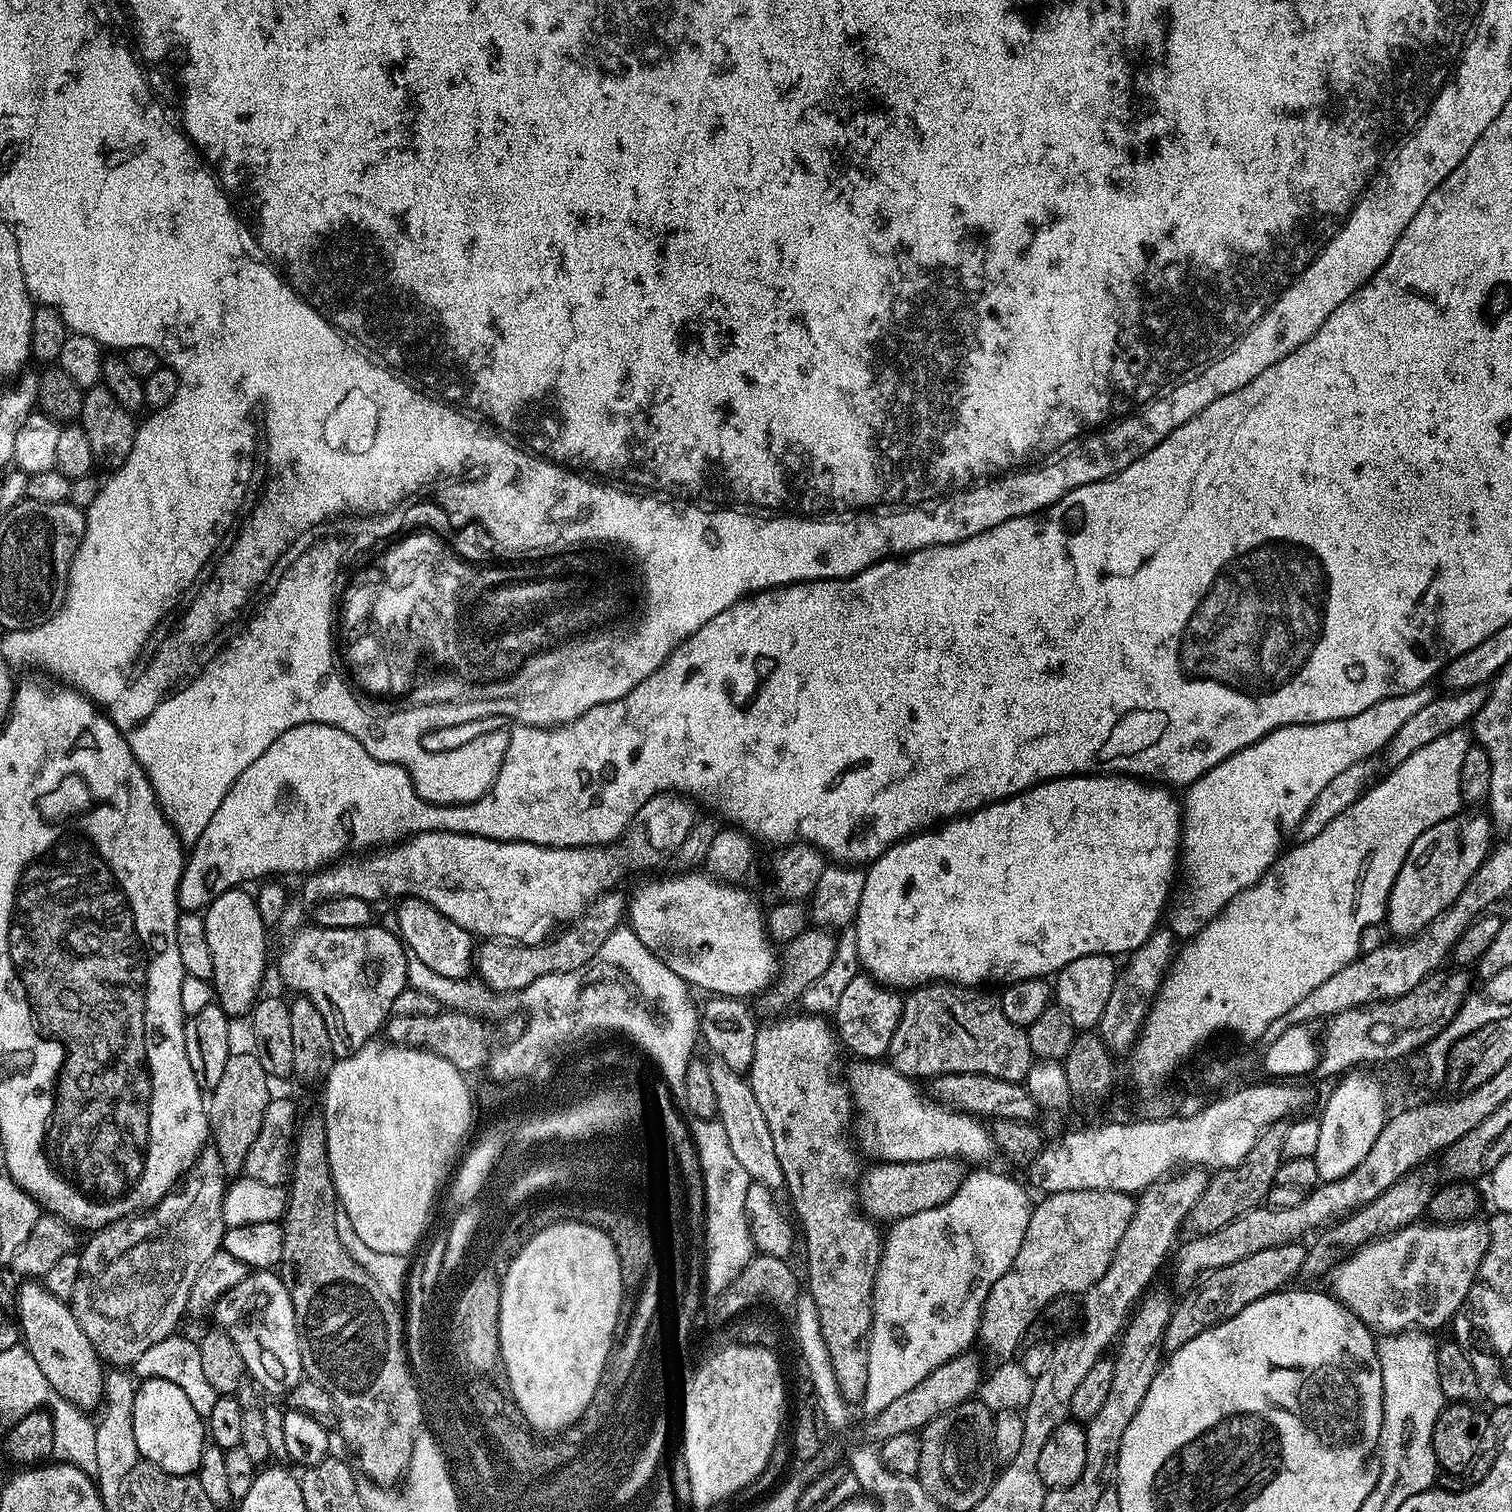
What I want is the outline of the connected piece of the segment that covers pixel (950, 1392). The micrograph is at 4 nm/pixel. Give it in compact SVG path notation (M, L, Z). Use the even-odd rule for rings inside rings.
M969 1350L955 1356L953 1360L948 1360L942 1366L935 1368L924 1379L922 1387L914 1392L908 1392L905 1396L900 1396L879 1417L878 1423L884 1431L885 1437L900 1435L903 1432L913 1432L923 1429L930 1417L941 1416L950 1410L954 1410L960 1404L965 1404L967 1400L973 1399L979 1393L982 1383L982 1373L980 1374L980 1360L975 1356L975 1351Z

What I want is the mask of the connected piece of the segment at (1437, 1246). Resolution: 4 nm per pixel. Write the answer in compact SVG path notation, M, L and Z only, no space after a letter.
M1468 1220L1465 1224L1405 1224L1380 1235L1367 1244L1349 1251L1345 1260L1336 1264L1332 1272L1332 1288L1337 1300L1358 1317L1373 1333L1385 1332L1392 1338L1395 1332L1408 1332L1411 1328L1421 1328L1432 1332L1446 1325L1468 1299L1472 1285L1480 1273L1480 1264L1487 1254L1490 1229L1487 1223L1479 1224Z

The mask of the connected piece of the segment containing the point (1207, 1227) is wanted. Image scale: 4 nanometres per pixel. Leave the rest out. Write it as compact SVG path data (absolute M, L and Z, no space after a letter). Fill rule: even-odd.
M1273 1122L1260 1133L1255 1146L1233 1168L1221 1168L1213 1171L1203 1185L1200 1200L1193 1206L1190 1215L1191 1223L1200 1227L1201 1233L1210 1233L1226 1226L1231 1220L1239 1218L1244 1212L1253 1208L1259 1208L1267 1201L1268 1192L1276 1183L1278 1166L1286 1158L1284 1155L1284 1143L1286 1142L1286 1130L1288 1124Z

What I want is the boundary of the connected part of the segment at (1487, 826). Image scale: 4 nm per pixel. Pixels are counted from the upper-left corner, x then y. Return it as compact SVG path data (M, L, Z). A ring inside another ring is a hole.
M1480 812L1474 813L1465 822L1460 836L1456 836L1455 819L1443 820L1430 826L1430 830L1426 830L1418 842L1410 846L1410 854L1406 854L1406 862L1402 862L1402 870L1398 870L1398 878L1394 878L1394 886L1388 895L1386 928L1396 935L1393 937L1411 938L1433 925L1442 913L1451 909L1468 880L1480 869L1494 848L1493 821L1489 820Z

